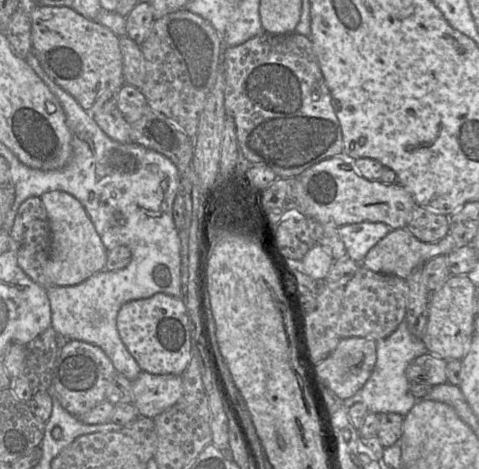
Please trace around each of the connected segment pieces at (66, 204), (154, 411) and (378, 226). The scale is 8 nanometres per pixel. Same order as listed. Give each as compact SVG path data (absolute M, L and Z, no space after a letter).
M57 190L45 192L40 199L47 212L51 233L50 282L54 286L76 285L104 270L107 249L80 201L69 193Z
M141 371L132 382L132 404L139 416L155 418L172 407L183 394L182 375Z
M360 222L338 227L338 234L345 244L347 256L362 263L367 253L392 229L382 222Z

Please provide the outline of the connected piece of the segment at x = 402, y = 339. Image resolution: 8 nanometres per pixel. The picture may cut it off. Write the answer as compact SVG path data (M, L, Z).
M406 320L388 337L377 340L377 360L373 372L364 386L352 397L343 400L343 405L350 408L356 403L364 403L369 412L377 415L382 413L397 413L403 417L418 401L411 390L411 383L406 377L406 368L419 355L426 352L421 339L416 338L409 331Z

